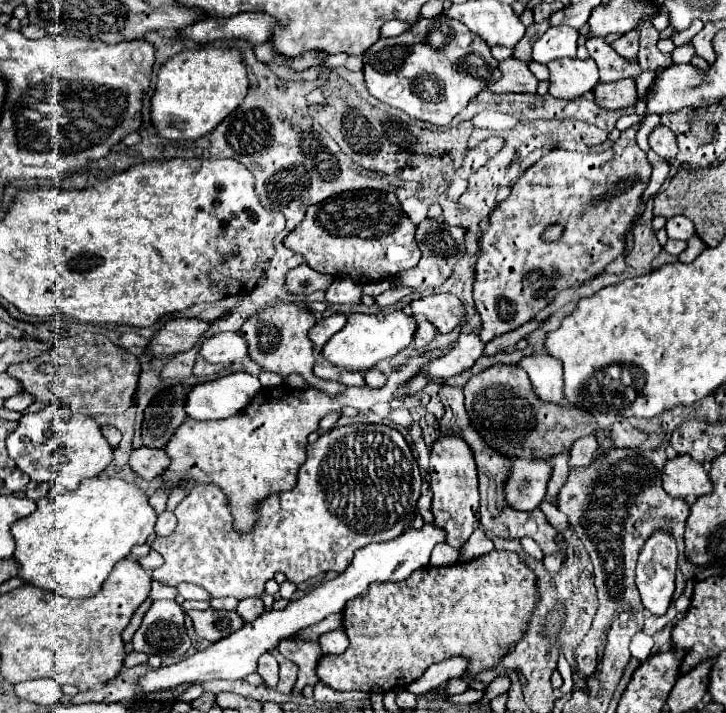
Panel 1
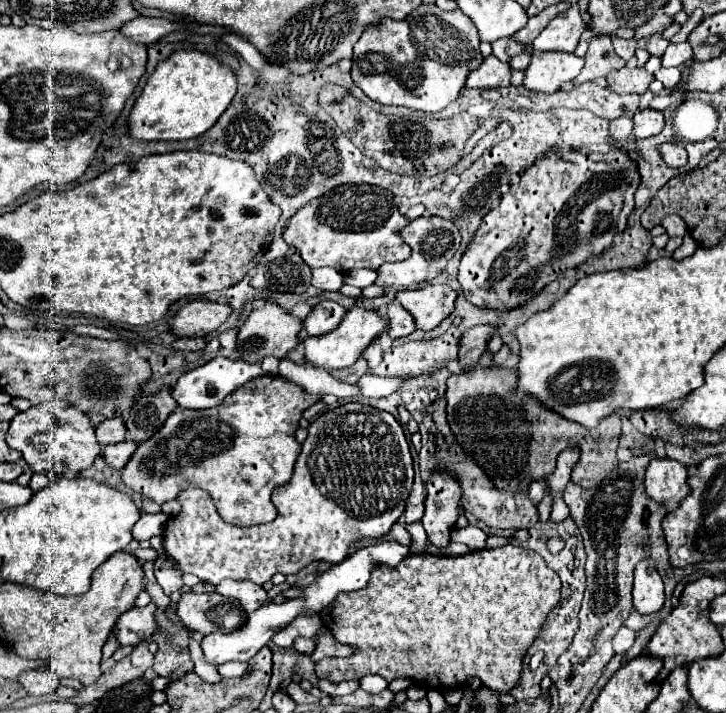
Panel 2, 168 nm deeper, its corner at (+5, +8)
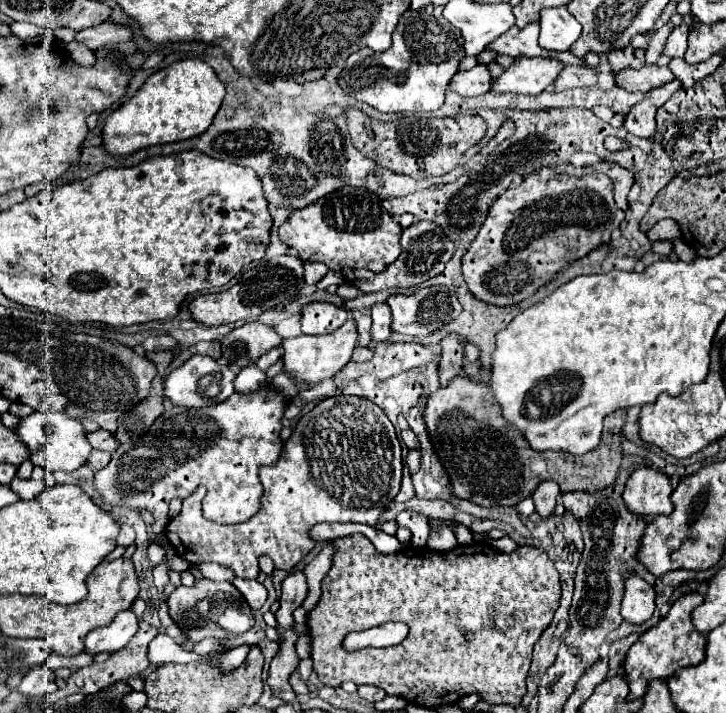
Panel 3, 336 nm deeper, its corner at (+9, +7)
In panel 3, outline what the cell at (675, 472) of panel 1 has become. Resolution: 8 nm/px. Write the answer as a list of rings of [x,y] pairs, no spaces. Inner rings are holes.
[[[638,468],[626,482],[622,500],[632,514],[652,518],[658,514],[670,514],[672,486],[670,478],[654,468]]]

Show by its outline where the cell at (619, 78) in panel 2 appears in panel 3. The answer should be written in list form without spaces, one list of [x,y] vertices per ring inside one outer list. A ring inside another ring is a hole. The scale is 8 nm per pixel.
[[[642,66],[642,68],[626,68],[616,74],[616,84],[628,92],[648,92],[654,90],[674,78],[668,66]]]

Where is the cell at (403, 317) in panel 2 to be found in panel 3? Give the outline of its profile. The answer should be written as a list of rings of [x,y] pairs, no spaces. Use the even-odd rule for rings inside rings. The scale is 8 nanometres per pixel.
[[[374,304],[370,308],[370,316],[372,316],[372,344],[376,344],[380,340],[388,340],[388,336],[392,334],[390,308],[386,304]]]

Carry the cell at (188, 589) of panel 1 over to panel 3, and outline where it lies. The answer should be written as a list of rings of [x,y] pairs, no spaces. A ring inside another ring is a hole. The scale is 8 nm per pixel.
[[[206,562],[206,564],[200,564],[198,568],[204,578],[212,578],[212,580],[234,580],[236,578],[232,568],[216,564],[216,562]]]

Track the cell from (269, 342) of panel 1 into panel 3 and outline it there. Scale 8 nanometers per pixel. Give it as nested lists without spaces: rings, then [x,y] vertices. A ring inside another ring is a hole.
[[[248,322],[240,328],[234,328],[220,340],[222,358],[236,370],[256,362],[270,348],[280,346],[282,338],[274,332],[272,326],[260,322]]]

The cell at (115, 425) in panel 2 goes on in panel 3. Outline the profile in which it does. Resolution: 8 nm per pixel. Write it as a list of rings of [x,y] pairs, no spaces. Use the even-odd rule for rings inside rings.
[[[96,430],[96,432],[88,434],[88,442],[92,444],[92,448],[106,450],[106,452],[114,452],[118,448],[118,442],[116,442],[114,434],[110,434],[106,430]]]

